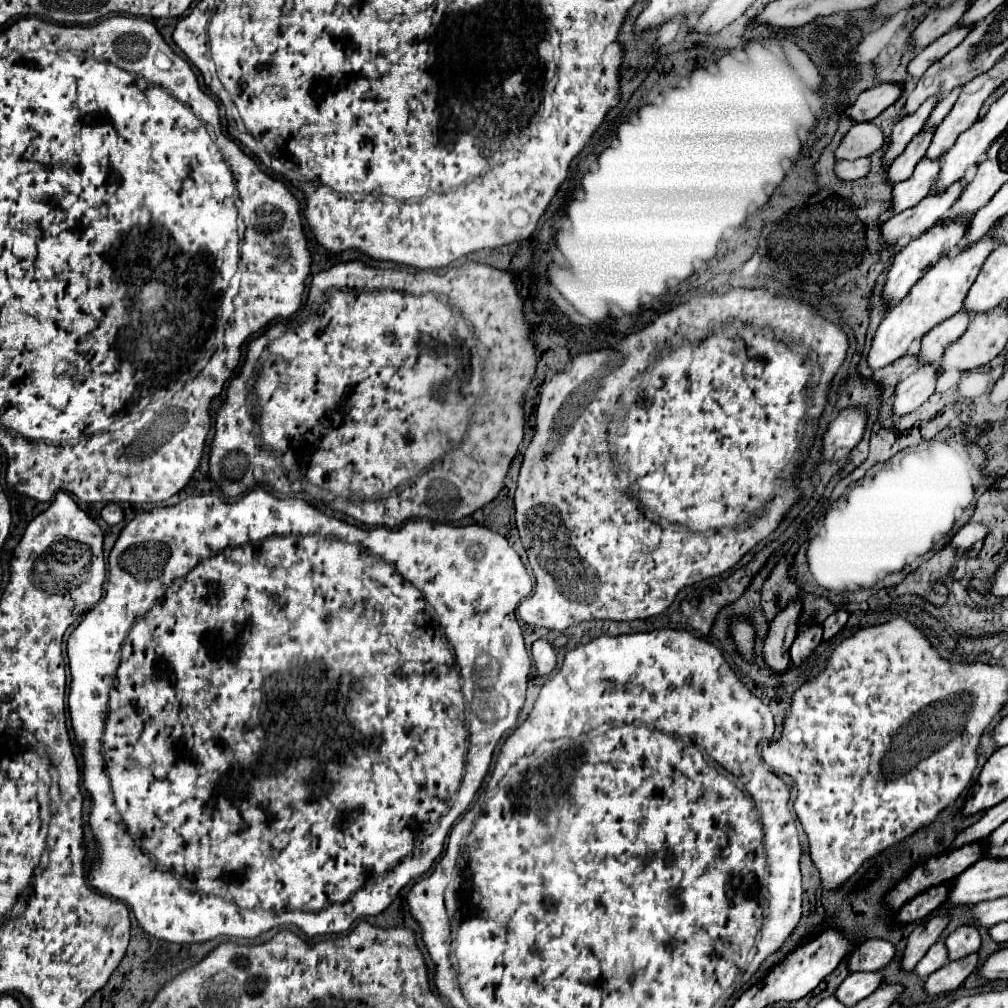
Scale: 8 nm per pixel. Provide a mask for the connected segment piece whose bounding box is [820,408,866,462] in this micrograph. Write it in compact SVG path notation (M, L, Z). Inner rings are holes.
M850 408L844 410L836 420L832 420L822 440L822 450L820 450L822 462L830 462L838 448L854 450L862 440L864 424L866 424L864 414L860 410L850 410Z

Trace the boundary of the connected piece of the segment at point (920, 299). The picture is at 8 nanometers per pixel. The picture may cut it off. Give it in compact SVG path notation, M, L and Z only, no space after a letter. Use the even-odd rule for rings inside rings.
M984 238L978 244L974 244L972 248L966 248L962 252L958 252L956 256L944 258L938 264L934 264L924 274L924 278L920 278L916 282L912 292L908 292L908 296L896 308L892 308L892 312L888 312L888 316L880 322L880 326L872 338L870 352L868 352L868 368L878 370L878 368L884 368L890 362L898 360L900 356L904 356L908 352L912 342L916 342L926 332L930 332L936 324L942 324L944 320L948 320L948 316L954 316L956 312L960 312L962 302L992 248L994 248L992 240Z

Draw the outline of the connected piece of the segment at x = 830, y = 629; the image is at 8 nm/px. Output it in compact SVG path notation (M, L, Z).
M838 610L838 612L830 614L824 620L824 624L822 624L822 628L824 628L824 640L828 642L832 636L836 636L846 626L846 622L848 622L848 612L846 610Z

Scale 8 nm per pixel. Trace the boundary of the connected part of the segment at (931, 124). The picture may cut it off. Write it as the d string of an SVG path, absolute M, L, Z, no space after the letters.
M956 88L956 92L950 92L948 96L944 96L944 98L936 104L936 108L932 110L932 114L930 114L930 118L928 118L928 122L924 124L924 128L922 128L922 130L936 128L936 126L938 126L938 124L948 116L948 112L950 112L950 110L952 110L952 106L956 104L958 96L960 96L960 88Z

